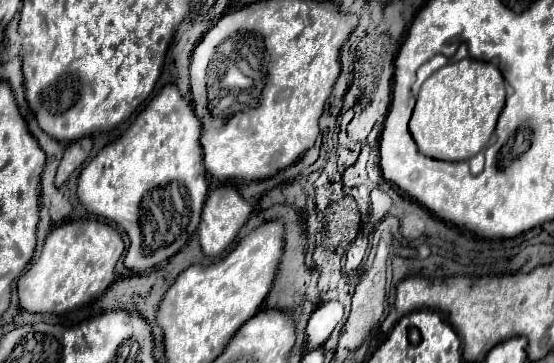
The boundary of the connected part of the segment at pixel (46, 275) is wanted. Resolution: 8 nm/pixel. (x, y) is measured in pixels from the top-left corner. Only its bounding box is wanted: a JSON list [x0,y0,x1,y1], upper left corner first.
[18,220,122,314]

